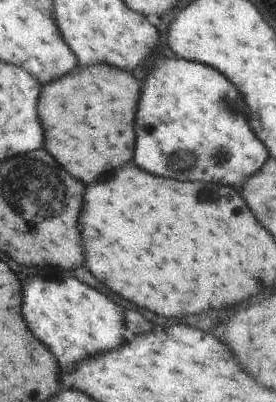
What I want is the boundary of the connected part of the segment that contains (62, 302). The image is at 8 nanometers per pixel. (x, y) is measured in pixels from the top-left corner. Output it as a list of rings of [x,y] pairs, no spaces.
[[[70,274],[62,280],[43,280],[34,276],[34,280],[24,284],[24,296],[24,300],[32,302],[32,306],[22,306],[22,316],[28,328],[48,346],[64,372],[70,372],[89,357],[120,348],[124,342],[125,316],[122,316],[120,306],[106,294]]]

